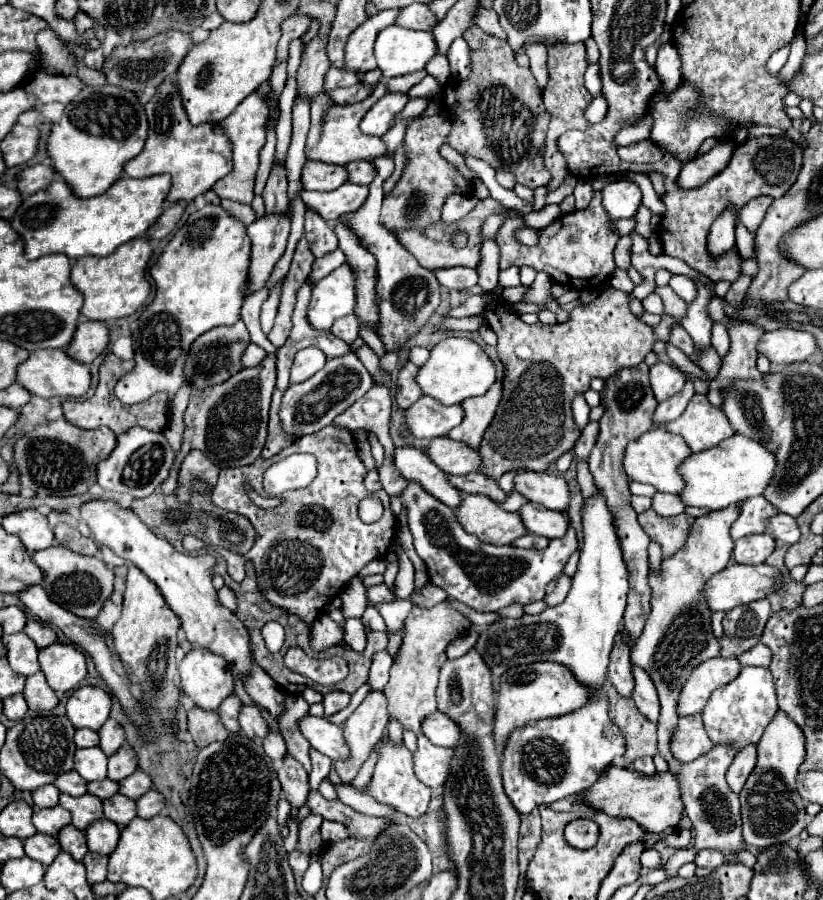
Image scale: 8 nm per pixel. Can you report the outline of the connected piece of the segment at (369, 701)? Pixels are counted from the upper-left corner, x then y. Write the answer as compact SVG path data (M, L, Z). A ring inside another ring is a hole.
M371 690L343 724L343 738L349 746L349 758L337 760L333 766L345 784L355 778L357 770L369 758L377 740L387 732L387 722L387 698L381 690Z

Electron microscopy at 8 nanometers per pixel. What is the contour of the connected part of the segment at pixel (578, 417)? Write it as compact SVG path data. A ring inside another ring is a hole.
M577 394L577 396L573 398L571 408L573 408L573 418L575 418L575 422L583 428L583 426L587 424L587 420L589 420L589 406L587 406L585 398L583 398L581 394Z

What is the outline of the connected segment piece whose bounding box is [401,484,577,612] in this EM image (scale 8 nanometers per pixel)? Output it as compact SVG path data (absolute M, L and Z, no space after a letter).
M409 484L401 498L403 506L407 508L415 550L427 564L431 582L443 588L451 600L461 600L479 612L497 612L515 602L529 604L543 600L545 586L563 572L569 556L577 550L577 536L573 526L567 528L565 536L552 539L545 550L493 546L463 532L455 520L455 512L433 496L427 496L419 484Z

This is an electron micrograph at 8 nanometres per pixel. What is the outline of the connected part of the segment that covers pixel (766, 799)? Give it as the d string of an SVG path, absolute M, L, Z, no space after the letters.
M777 712L777 716L765 728L765 734L757 744L757 752L757 766L739 792L743 836L749 846L769 848L773 844L789 842L807 826L805 804L795 788L797 768L805 758L803 732L799 732L799 728L795 728L795 724L791 724L791 720L783 716L783 712Z

